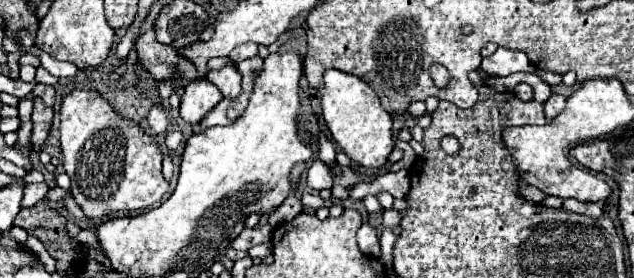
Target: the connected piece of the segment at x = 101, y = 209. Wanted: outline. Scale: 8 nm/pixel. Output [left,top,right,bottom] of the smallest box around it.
[60,91,168,221]

